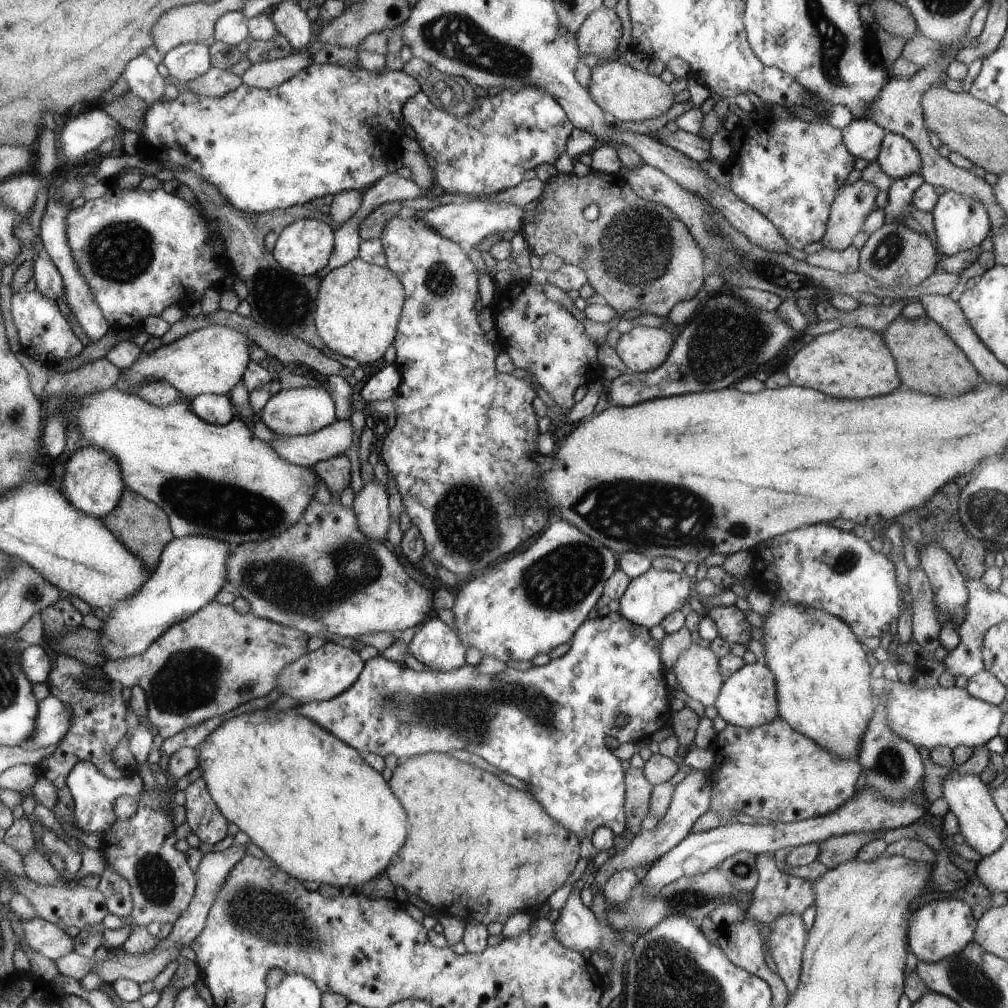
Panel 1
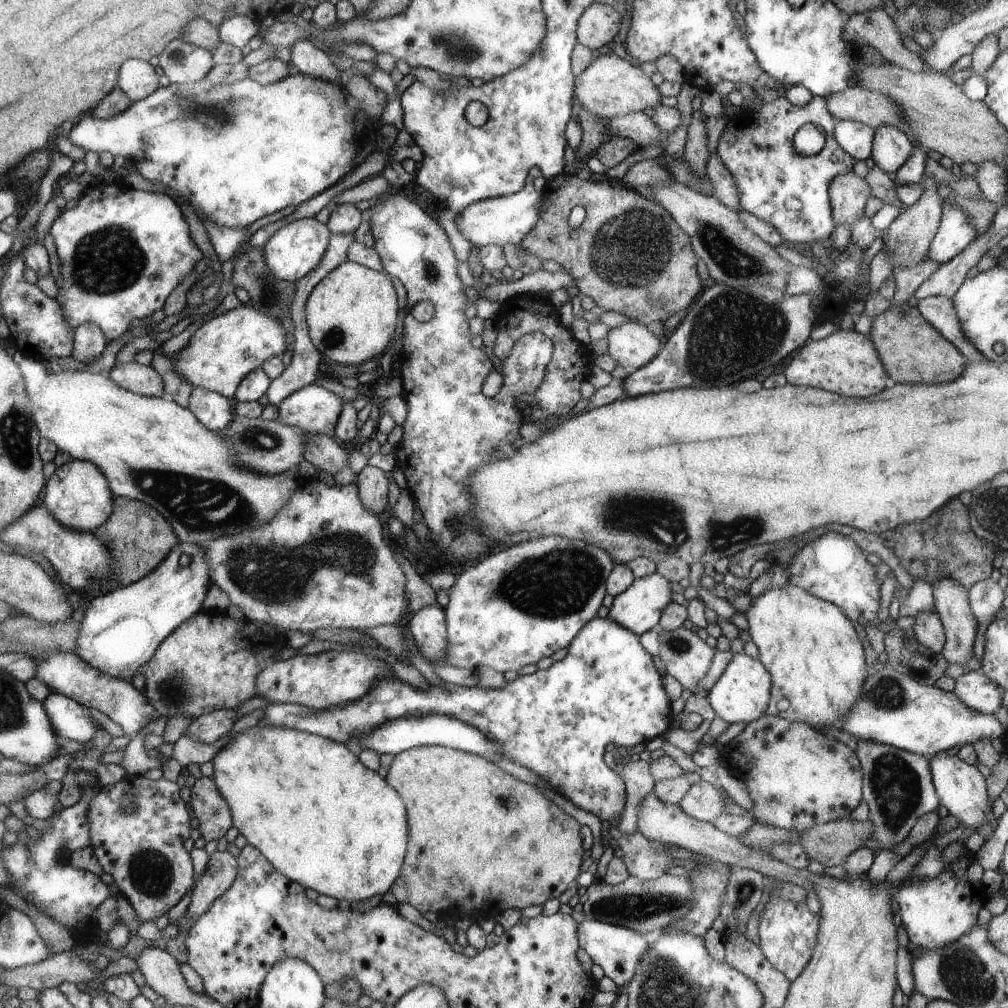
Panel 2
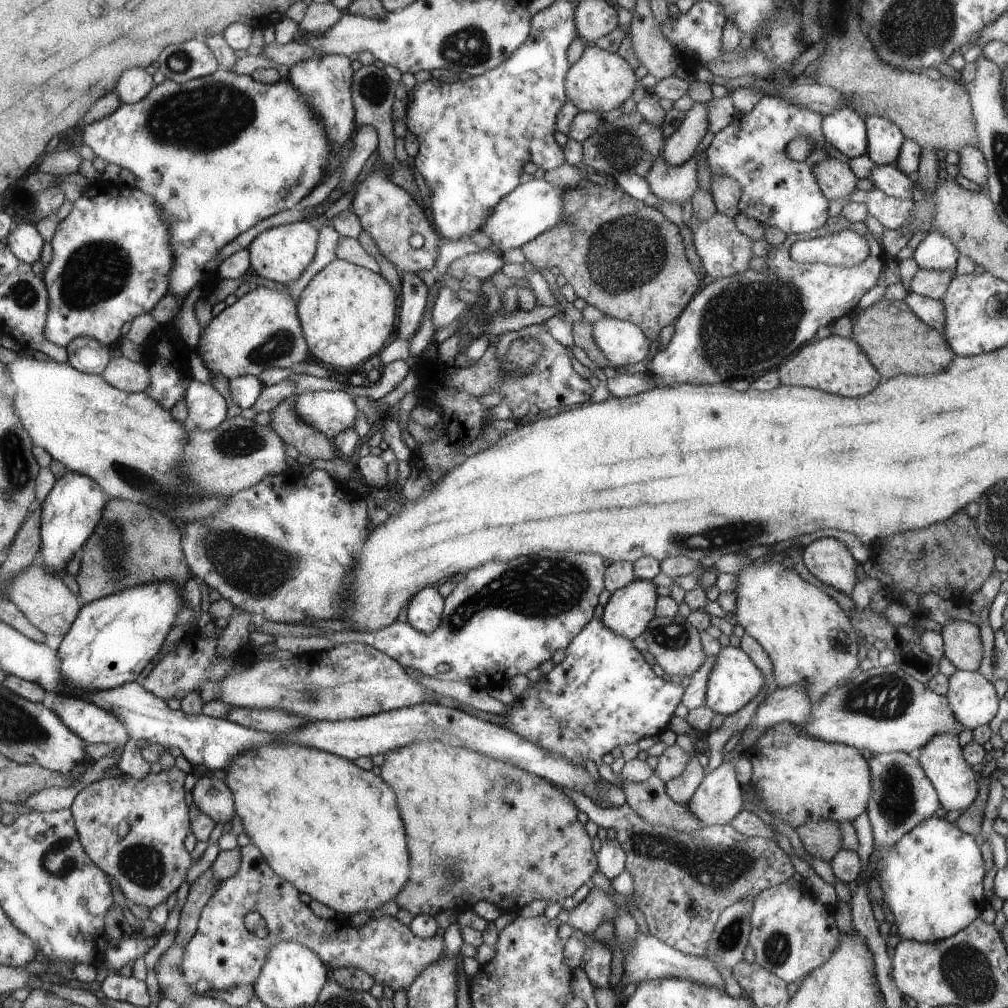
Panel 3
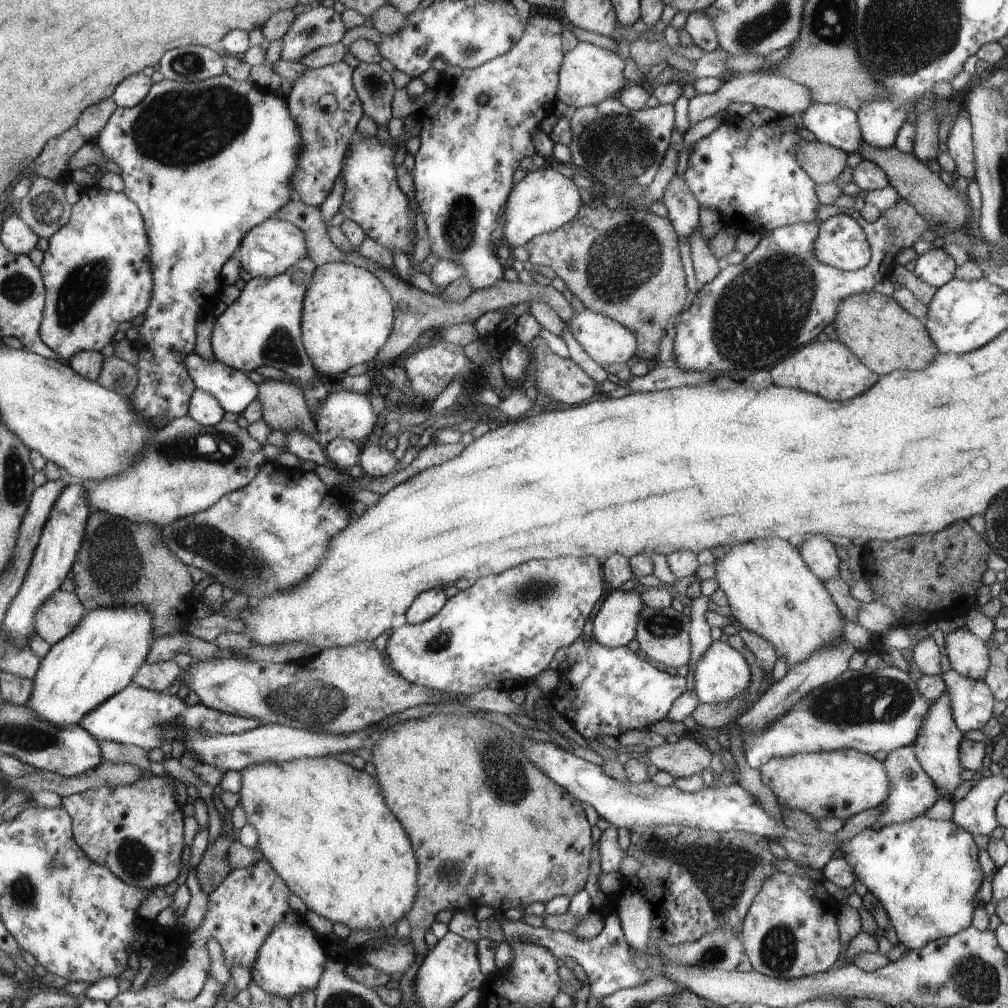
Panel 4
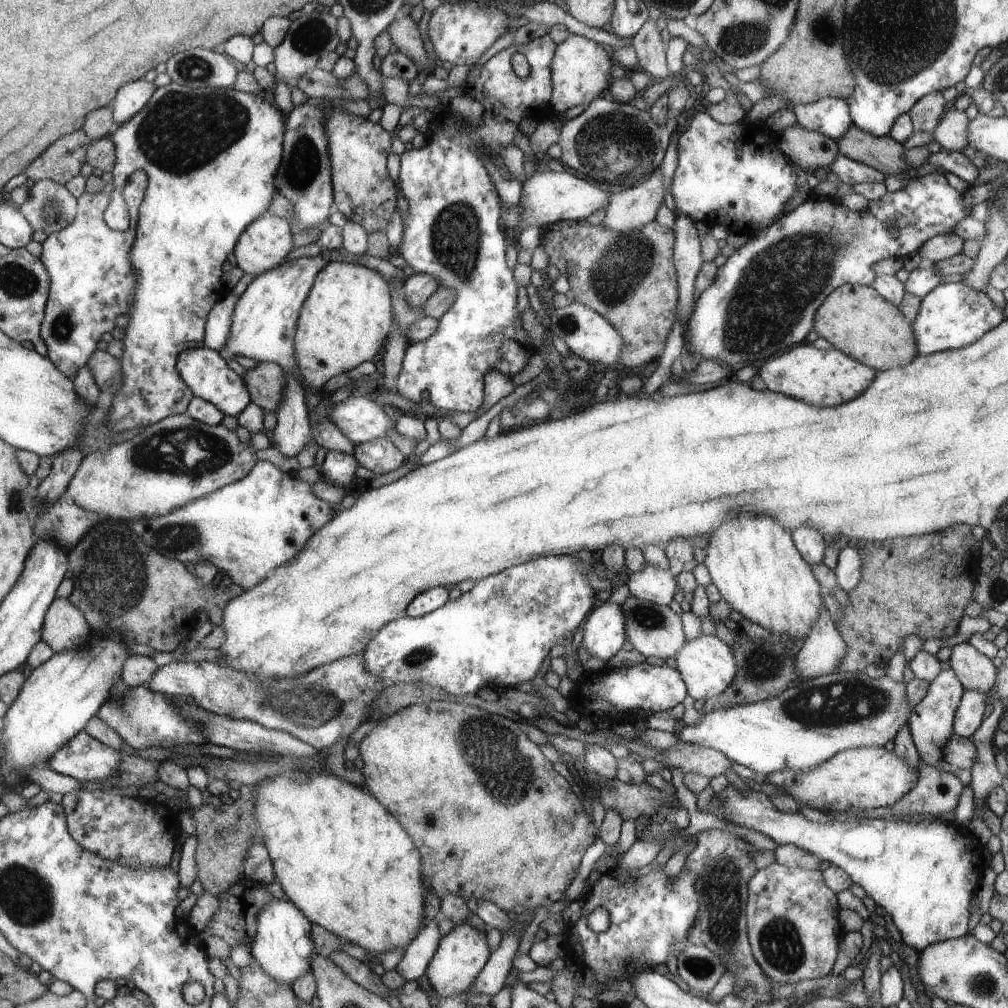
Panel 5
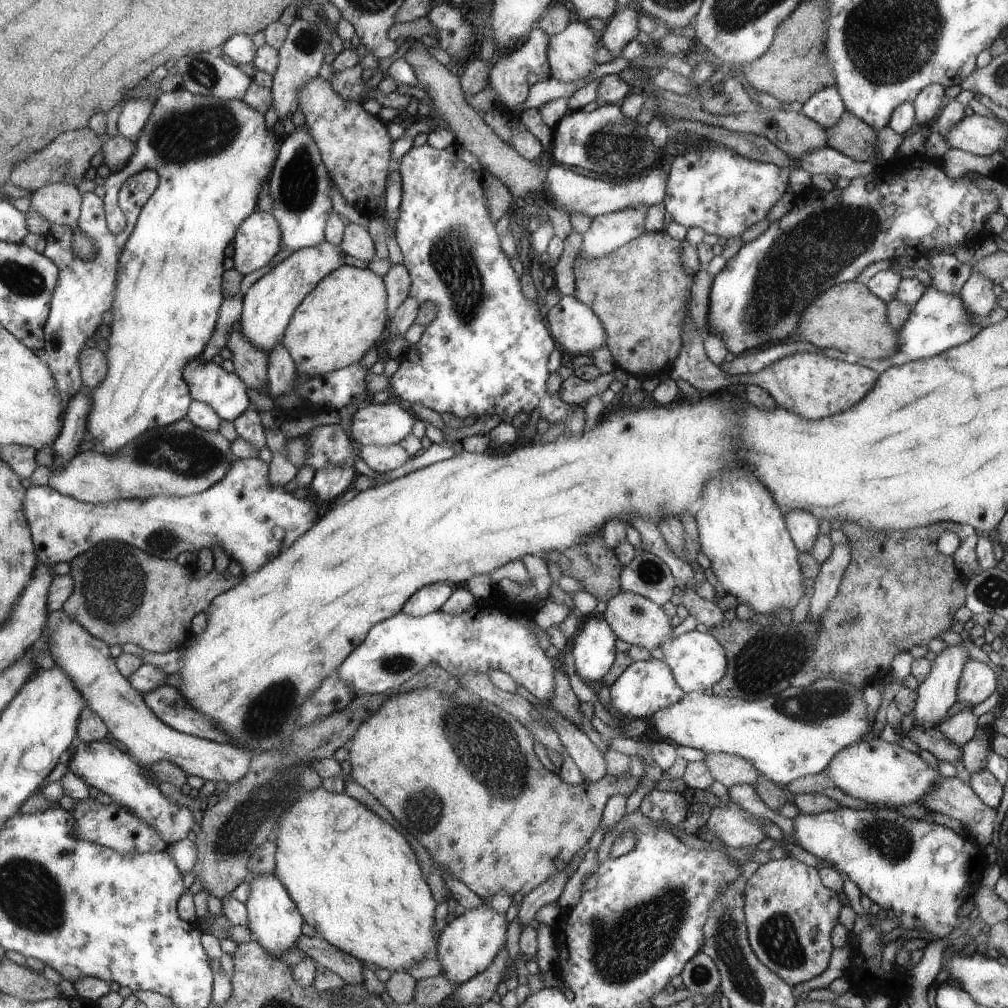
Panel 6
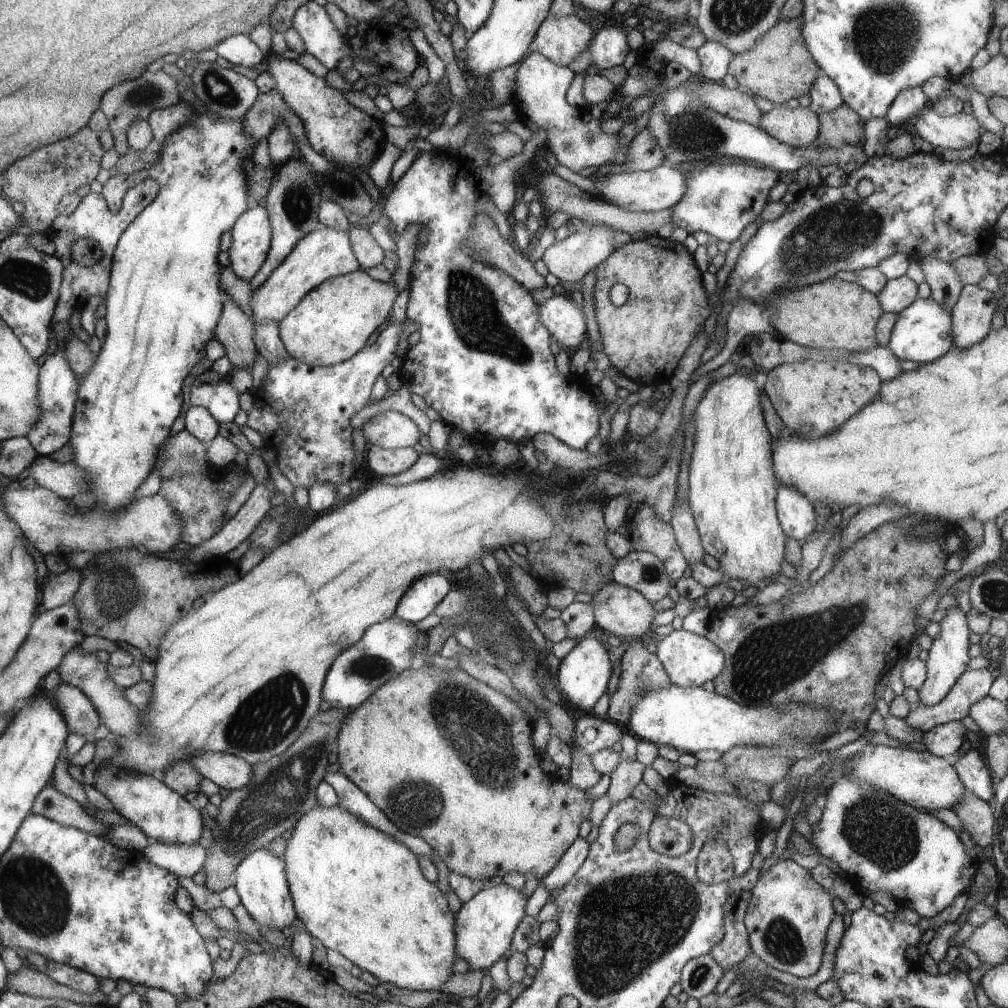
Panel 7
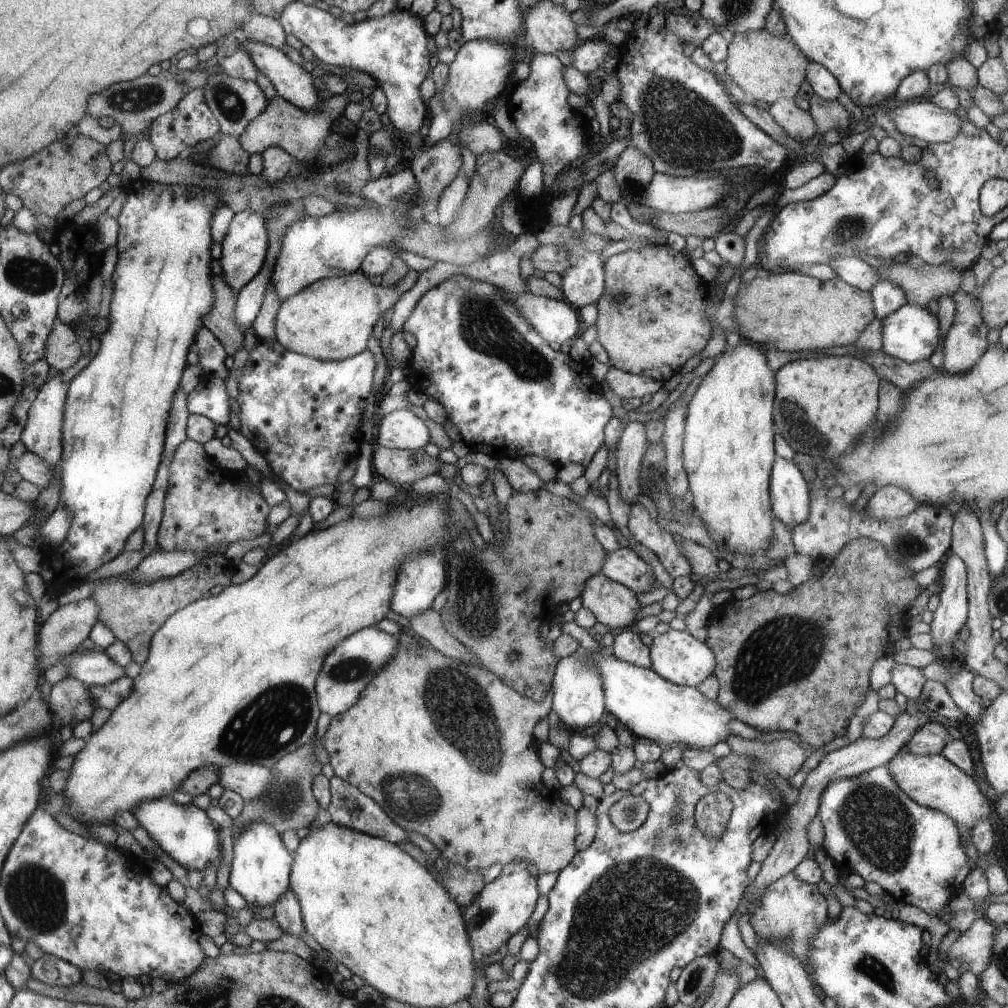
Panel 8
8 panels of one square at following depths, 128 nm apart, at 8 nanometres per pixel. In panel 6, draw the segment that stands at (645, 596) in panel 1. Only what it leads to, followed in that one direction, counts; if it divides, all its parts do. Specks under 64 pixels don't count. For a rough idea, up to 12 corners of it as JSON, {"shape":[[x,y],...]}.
{"shape":[[601,615],[584,618],[570,644],[590,685],[616,659],[617,635]]}

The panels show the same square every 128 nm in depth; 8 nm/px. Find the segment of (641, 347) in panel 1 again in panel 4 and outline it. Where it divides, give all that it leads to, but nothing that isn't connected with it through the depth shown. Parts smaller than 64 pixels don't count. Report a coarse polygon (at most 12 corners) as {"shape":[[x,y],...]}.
{"shape":[[592,312],[567,326],[598,364],[628,364],[636,336],[620,322]]}

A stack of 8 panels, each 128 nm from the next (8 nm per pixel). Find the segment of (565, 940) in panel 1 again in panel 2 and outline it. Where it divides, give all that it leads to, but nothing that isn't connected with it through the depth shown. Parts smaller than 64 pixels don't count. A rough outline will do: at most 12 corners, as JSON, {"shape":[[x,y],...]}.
{"shape":[[586,918],[582,950],[619,989],[651,946],[646,934]]}

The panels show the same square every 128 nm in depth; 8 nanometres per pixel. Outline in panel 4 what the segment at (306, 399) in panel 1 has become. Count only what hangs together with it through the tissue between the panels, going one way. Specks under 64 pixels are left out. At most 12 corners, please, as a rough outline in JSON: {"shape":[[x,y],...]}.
{"shape":[[338,390],[318,412],[317,441],[363,444],[377,415],[364,393]]}

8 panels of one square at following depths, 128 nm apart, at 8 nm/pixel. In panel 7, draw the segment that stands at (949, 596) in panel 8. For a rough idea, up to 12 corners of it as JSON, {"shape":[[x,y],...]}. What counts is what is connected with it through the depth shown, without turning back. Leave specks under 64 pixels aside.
{"shape":[[949,608],[939,622],[918,688],[936,706],[968,670],[967,617]]}

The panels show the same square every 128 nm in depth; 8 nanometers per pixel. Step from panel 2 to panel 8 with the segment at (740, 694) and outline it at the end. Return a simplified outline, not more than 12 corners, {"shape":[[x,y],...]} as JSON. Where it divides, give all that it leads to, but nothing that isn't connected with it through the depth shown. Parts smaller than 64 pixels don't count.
{"shape":[[693,633],[654,634],[652,669],[697,687],[717,670],[717,656]]}

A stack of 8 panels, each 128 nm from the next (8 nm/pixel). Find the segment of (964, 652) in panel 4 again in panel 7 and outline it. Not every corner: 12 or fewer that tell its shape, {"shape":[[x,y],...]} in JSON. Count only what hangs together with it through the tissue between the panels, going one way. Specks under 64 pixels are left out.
{"shape":[[992,668],[966,670],[941,703],[913,708],[908,726],[925,733],[961,721],[988,697]]}

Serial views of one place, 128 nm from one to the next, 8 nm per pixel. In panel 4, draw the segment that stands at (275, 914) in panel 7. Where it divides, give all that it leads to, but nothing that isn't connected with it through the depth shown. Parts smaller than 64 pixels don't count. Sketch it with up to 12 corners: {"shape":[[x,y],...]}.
{"shape":[[305,920],[280,922],[251,980],[291,1001],[315,992],[328,951]]}

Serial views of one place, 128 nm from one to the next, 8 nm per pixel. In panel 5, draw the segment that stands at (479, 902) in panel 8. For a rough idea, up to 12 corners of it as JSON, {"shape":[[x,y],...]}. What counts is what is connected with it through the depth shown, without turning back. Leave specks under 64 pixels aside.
{"shape":[[458,924],[426,968],[438,998],[468,992],[490,958],[484,932]]}

